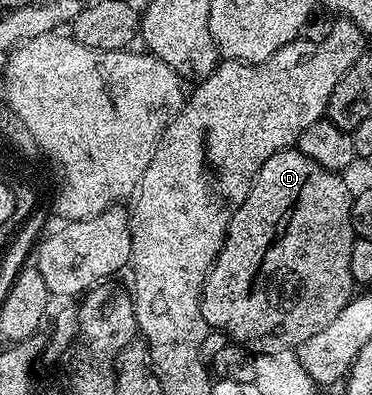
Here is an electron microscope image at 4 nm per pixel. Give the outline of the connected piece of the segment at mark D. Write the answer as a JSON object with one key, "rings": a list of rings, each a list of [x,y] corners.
{"rings":[[[297,147],[285,148],[283,152],[272,154],[264,166],[256,174],[254,184],[248,190],[244,202],[236,210],[232,222],[226,228],[226,240],[222,243],[222,248],[218,251],[218,256],[214,259],[214,264],[210,267],[210,273],[206,275],[206,281],[202,287],[202,313],[207,325],[211,329],[225,332],[233,343],[240,344],[249,350],[251,354],[258,356],[276,355],[278,353],[289,353],[297,349],[299,344],[303,344],[312,334],[320,334],[344,306],[355,295],[356,285],[352,278],[352,246],[356,239],[354,235],[354,223],[350,217],[350,205],[352,203],[352,191],[348,185],[342,181],[343,177],[336,172],[329,172],[320,162],[308,158]]]}

